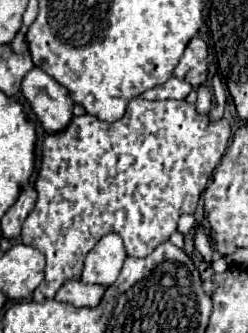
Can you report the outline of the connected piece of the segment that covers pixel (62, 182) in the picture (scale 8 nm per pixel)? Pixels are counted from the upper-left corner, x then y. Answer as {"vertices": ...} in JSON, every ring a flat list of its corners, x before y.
{"vertices":[[142,96,130,100,126,114,116,122,108,124,96,116,84,114,74,118,64,132,46,136,42,142,42,164,34,182,38,200,24,220,20,234,26,246,38,248,46,256,46,278,44,284,34,290,32,300,48,300,66,280,80,278,86,254,110,230,122,236,126,254,134,258,144,258,158,244,166,242,176,230,180,214,196,210,198,198,212,170,224,156,230,136,228,120,210,122,208,116,200,116,194,104,186,100,148,102]]}

